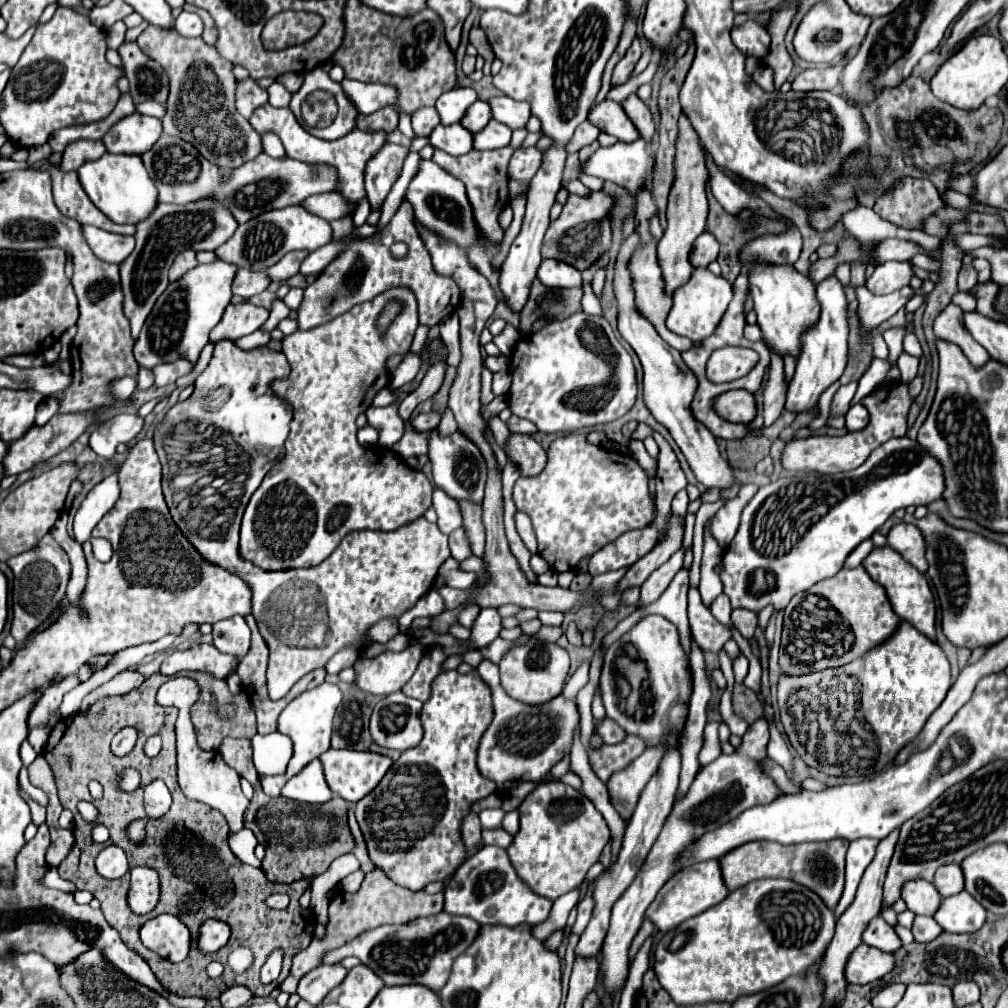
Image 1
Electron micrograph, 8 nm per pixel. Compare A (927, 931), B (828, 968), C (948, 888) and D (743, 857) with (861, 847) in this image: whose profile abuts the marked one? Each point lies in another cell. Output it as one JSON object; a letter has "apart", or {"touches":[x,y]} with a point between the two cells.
{"A":"apart","B":{"touches":[859,881]},"C":"apart","D":{"touches":[844,875]}}

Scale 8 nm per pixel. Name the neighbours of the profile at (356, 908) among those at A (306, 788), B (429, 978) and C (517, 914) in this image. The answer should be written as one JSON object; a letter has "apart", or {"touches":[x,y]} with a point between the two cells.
{"A":"apart","B":{"touches":[374,928]},"C":{"touches":[444,900]}}

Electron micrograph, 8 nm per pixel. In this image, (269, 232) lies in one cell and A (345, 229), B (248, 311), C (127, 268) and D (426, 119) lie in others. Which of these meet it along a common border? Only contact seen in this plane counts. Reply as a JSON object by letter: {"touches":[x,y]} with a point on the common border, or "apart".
{"A":{"touches":[332,230]},"B":"apart","C":{"touches":[227,239]},"D":"apart"}

